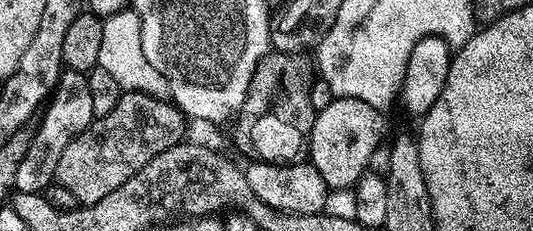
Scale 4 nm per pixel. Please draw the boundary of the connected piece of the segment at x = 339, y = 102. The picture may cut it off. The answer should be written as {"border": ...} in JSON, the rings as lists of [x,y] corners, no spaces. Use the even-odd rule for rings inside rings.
{"border":[[[336,97],[328,107],[317,110],[317,115],[312,129],[309,133],[307,144],[309,162],[315,167],[317,173],[328,187],[333,189],[346,189],[355,186],[361,175],[367,172],[369,161],[377,149],[384,133],[384,115],[379,109],[369,105],[362,99],[350,97]]]}

